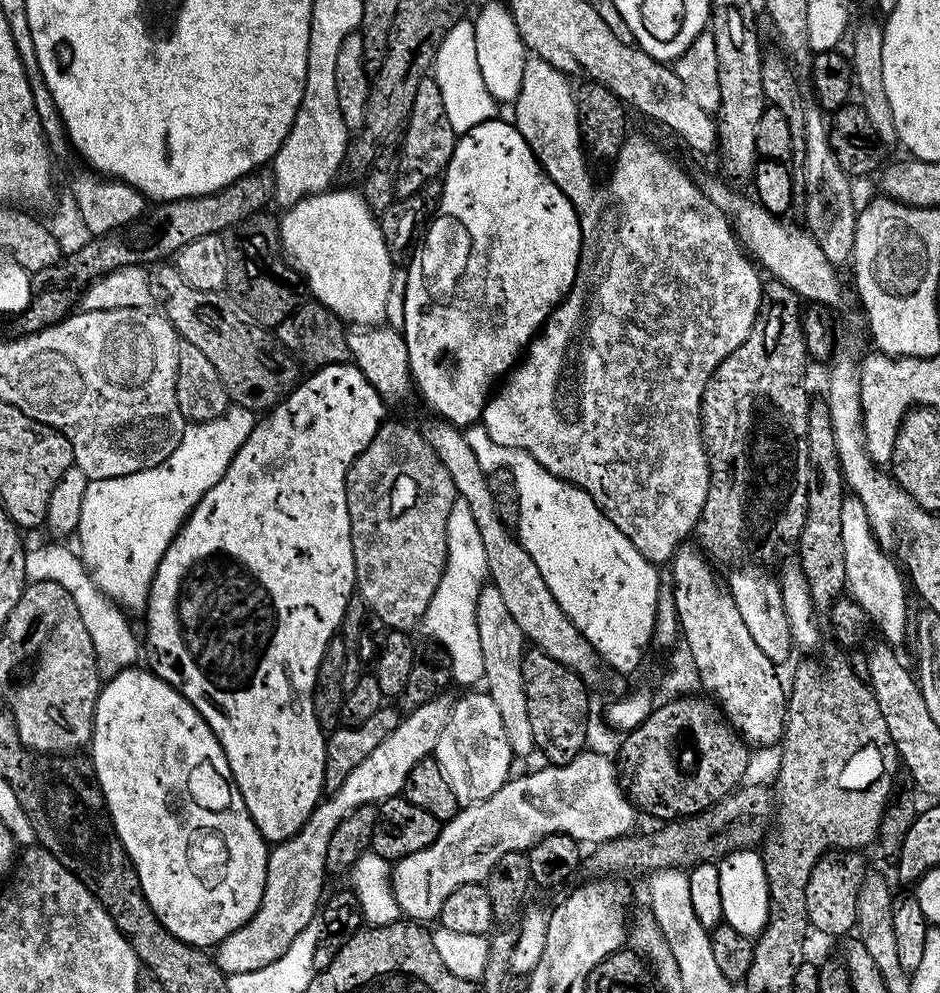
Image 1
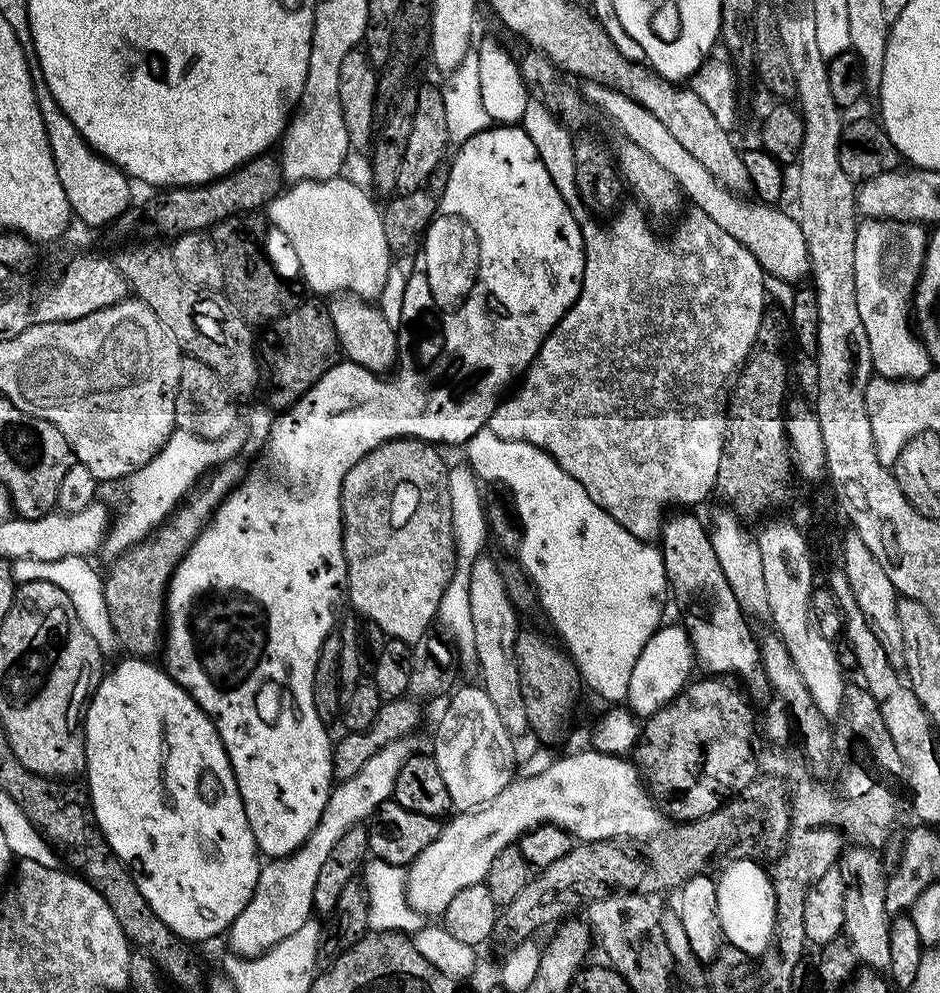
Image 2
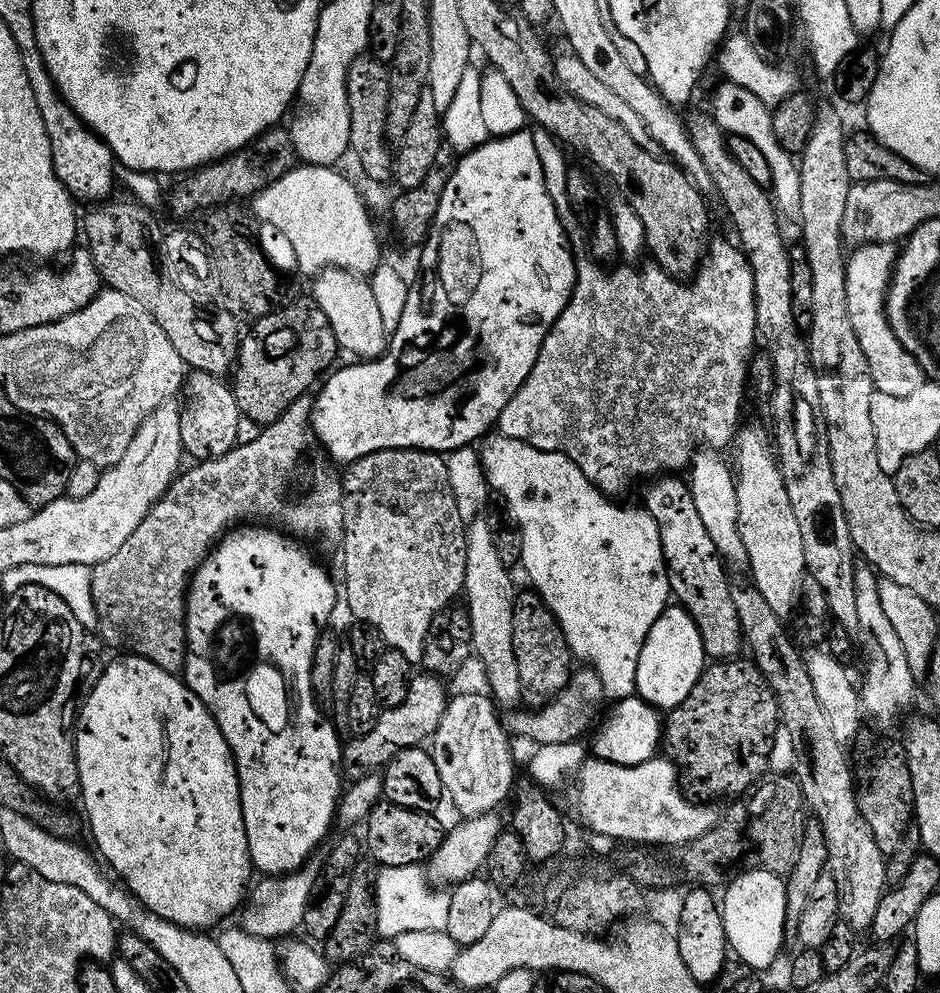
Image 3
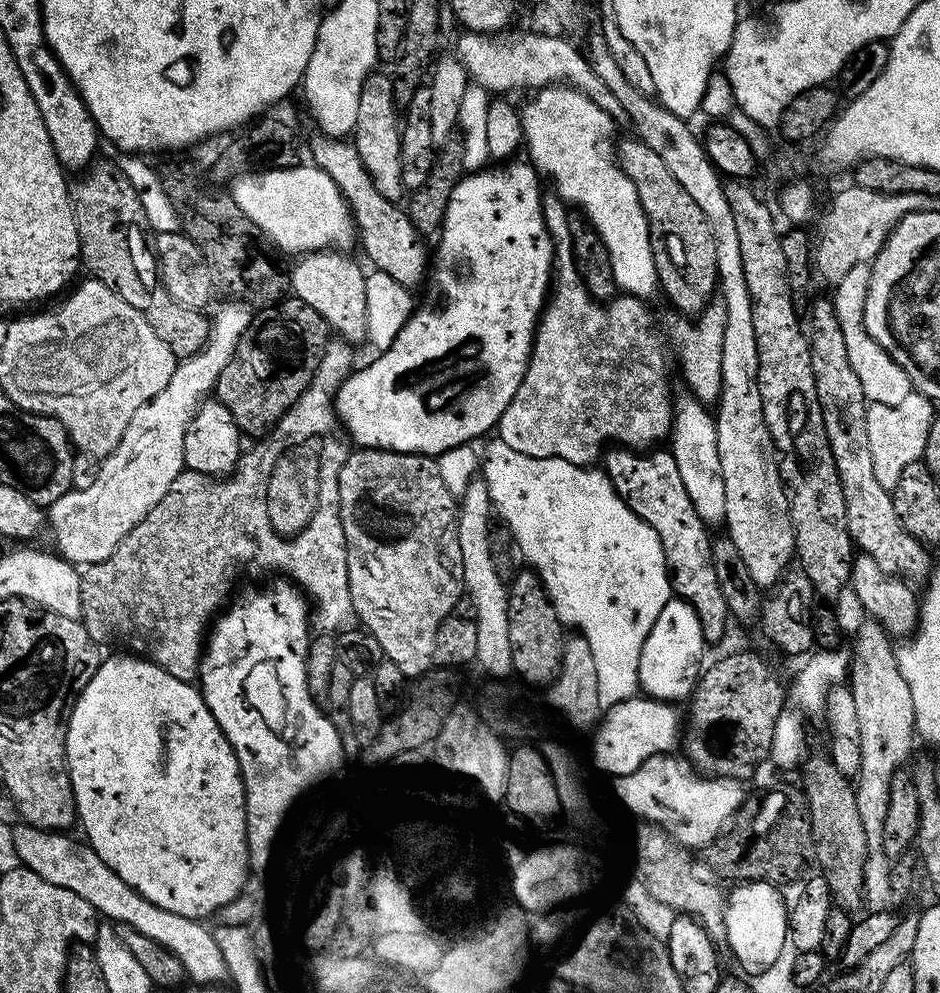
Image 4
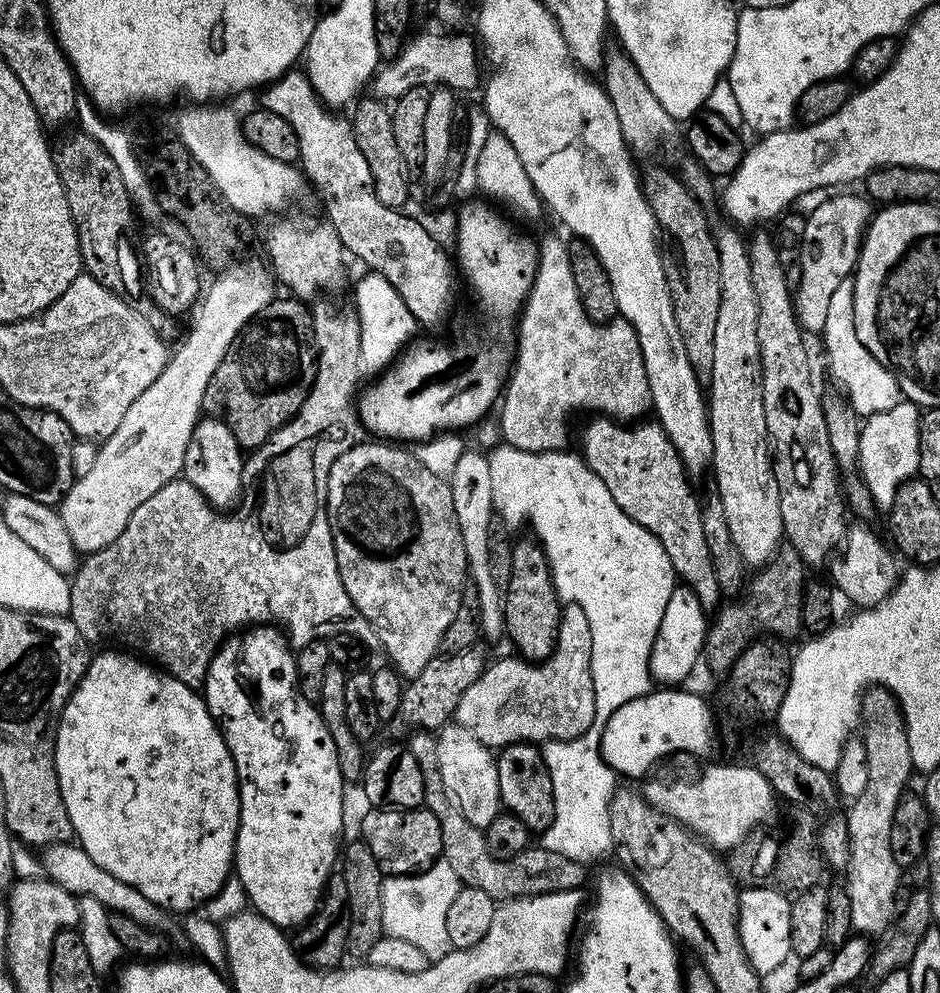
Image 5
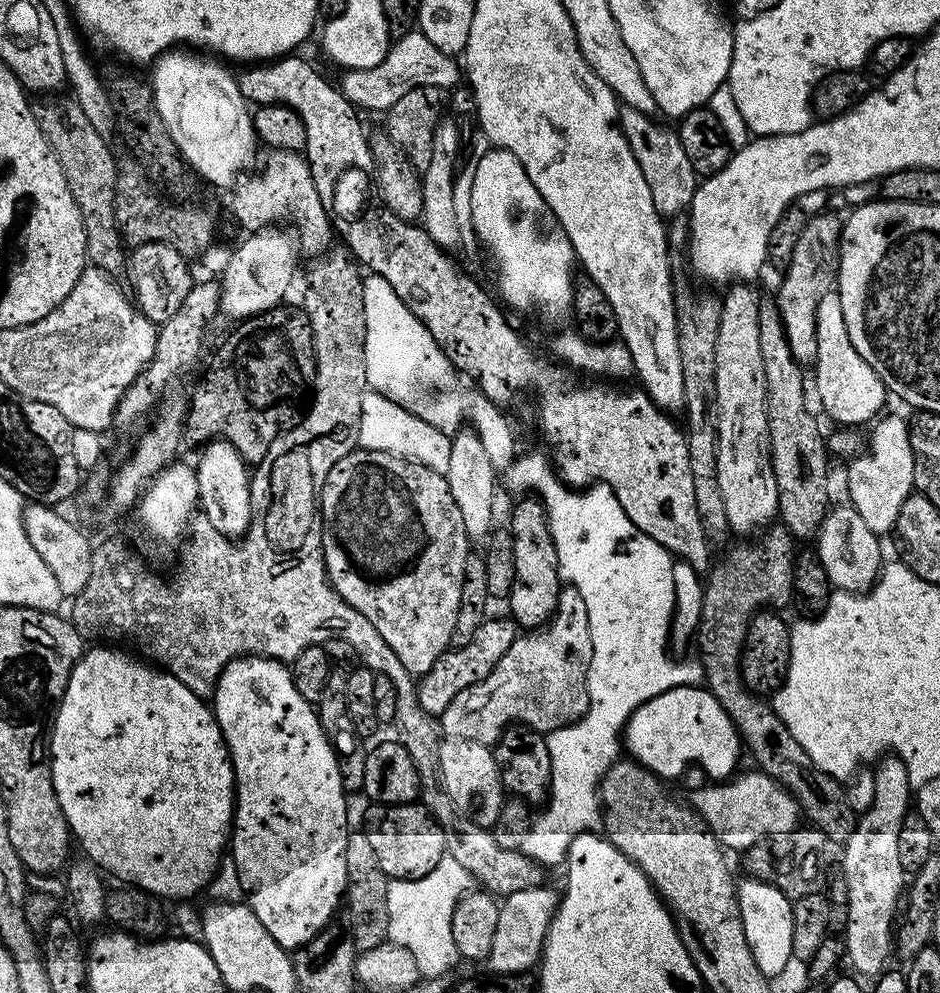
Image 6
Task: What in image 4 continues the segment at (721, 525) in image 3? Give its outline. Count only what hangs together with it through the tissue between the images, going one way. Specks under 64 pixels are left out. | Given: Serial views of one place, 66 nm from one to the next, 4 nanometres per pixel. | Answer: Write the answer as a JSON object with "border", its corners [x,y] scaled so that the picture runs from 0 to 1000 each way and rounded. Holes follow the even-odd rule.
{"border":[[[735,397],[718,400],[713,454],[721,469],[721,478],[726,480],[726,489],[730,489],[734,506],[738,506],[738,514],[743,514],[750,529],[769,529],[772,520],[772,485],[768,483],[768,461],[764,461],[762,424],[759,416]]]}

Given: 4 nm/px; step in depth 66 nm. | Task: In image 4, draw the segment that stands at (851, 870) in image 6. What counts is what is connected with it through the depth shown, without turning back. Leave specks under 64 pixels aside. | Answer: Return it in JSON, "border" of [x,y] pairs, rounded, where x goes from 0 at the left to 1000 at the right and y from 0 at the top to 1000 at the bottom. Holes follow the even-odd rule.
{"border":[[[923,622],[920,623],[920,628],[916,630],[911,636],[911,658],[905,658],[904,661],[904,692],[909,699],[909,711],[913,718],[913,736],[917,742],[917,771],[915,772],[913,780],[909,785],[909,793],[911,796],[911,807],[913,808],[913,824],[917,824],[917,836],[921,836],[921,848],[923,849],[923,868],[921,871],[921,877],[919,879],[919,905],[922,913],[928,916],[940,916],[946,913],[945,905],[950,905],[951,899],[947,892],[947,884],[945,883],[945,876],[947,873],[947,867],[944,862],[940,861],[940,828],[943,826],[943,816],[947,812],[949,807],[949,784],[953,777],[959,776],[963,772],[962,769],[966,765],[966,760],[970,757],[970,748],[976,748],[977,742],[974,740],[974,724],[972,723],[972,703],[968,703],[968,691],[964,687],[964,683],[960,683],[956,671],[953,670],[953,659],[950,650],[945,650],[940,642],[943,642],[941,632],[937,628],[933,628],[931,624]]]}

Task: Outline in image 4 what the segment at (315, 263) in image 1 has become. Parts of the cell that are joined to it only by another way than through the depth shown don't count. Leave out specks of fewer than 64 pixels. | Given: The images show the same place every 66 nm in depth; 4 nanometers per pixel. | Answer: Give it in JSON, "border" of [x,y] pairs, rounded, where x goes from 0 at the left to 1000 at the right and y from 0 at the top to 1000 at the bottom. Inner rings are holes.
{"border":[[[320,163],[313,169],[264,172],[246,182],[245,195],[249,203],[253,203],[253,211],[257,211],[257,216],[262,216],[280,237],[282,234],[289,238],[300,253],[327,256],[350,248],[370,252],[377,246],[380,236],[374,213],[351,175],[328,163]]]}

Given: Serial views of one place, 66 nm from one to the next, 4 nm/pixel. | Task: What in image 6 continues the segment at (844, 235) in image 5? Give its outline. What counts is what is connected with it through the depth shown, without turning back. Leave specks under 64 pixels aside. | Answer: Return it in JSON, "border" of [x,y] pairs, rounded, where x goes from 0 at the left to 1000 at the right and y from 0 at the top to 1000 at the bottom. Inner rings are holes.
{"border":[[[885,211],[873,212],[861,221],[857,232],[853,232],[849,244],[843,247],[838,269],[832,274],[834,283],[830,286],[830,295],[824,295],[823,298],[834,325],[836,340],[840,344],[840,352],[853,369],[863,368],[868,362],[868,313],[870,304],[874,304],[874,300],[886,293],[889,284],[889,267],[894,264],[895,229],[895,219],[889,219]]]}

